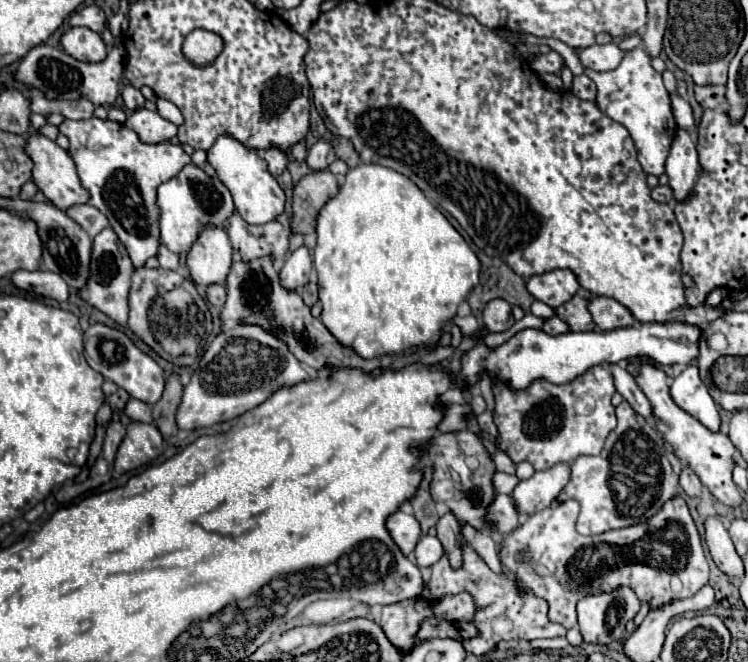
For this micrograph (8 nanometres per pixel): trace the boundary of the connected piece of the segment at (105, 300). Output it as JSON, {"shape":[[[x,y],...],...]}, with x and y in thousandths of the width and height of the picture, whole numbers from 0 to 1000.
{"shape":[[[143,343],[124,361],[124,382],[122,382],[122,427],[116,427],[116,440],[111,440],[111,452],[148,479],[154,488],[167,491],[170,488],[170,446],[175,434],[175,418],[180,412],[180,403],[175,400],[175,391],[159,364],[156,352]]]}

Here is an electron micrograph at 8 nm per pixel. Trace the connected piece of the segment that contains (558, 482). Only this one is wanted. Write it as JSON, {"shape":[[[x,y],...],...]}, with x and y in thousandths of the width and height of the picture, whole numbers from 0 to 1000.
{"shape":[[[745,699],[729,711],[715,711],[713,721],[697,727],[683,751],[689,754],[697,778],[713,778],[737,763],[737,757],[750,745],[750,739],[763,724],[763,702]]]}

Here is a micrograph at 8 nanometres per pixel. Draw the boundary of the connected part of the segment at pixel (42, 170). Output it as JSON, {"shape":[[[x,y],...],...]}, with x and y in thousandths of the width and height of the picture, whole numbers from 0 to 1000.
{"shape":[[[44,204],[36,210],[36,231],[41,234],[47,252],[44,252],[44,276],[55,285],[55,292],[82,319],[90,319],[98,310],[116,310],[122,295],[119,289],[108,279],[108,270],[103,264],[100,246],[92,237],[87,225],[82,225],[74,213],[57,207],[57,204]]]}

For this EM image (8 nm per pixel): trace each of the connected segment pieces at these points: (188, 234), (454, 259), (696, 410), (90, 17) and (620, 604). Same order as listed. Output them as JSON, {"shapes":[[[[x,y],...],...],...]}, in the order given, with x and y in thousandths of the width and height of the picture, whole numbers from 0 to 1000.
{"shapes":[[[[250,249],[245,258],[213,282],[213,316],[215,316],[215,367],[234,382],[253,382],[263,358],[274,343],[303,346],[314,325],[314,307],[306,285],[287,267],[279,267],[263,249]]],[[[504,246],[467,255],[451,298],[429,316],[418,388],[432,461],[429,485],[459,521],[469,521],[488,542],[582,521],[592,491],[608,479],[611,461],[640,424],[638,385],[595,325],[547,267]]],[[[932,551],[918,554],[908,569],[900,573],[897,600],[913,621],[934,633],[945,648],[961,651],[961,621],[953,600],[934,573]]],[[[111,11],[92,26],[92,41],[119,41],[135,50],[140,44],[140,23],[132,11]]],[[[825,887],[814,896],[803,893],[803,896],[779,902],[771,911],[774,953],[779,959],[779,968],[798,971],[798,974],[817,974],[817,971],[828,968],[828,962],[836,956],[838,938],[844,938],[854,926],[854,917],[857,917],[857,908],[844,887]]]]}

